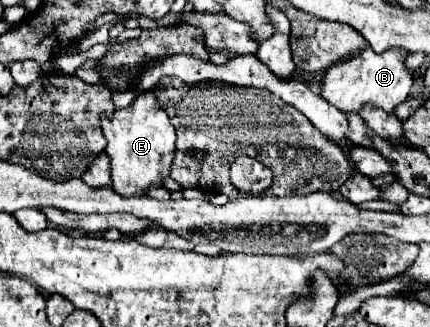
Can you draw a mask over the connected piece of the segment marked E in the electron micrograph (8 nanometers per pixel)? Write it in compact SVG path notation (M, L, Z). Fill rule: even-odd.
M153 93L139 95L127 109L117 109L113 119L101 119L107 139L105 153L111 159L113 191L119 195L145 195L149 187L163 187L163 177L171 173L175 157L175 127L159 107Z

